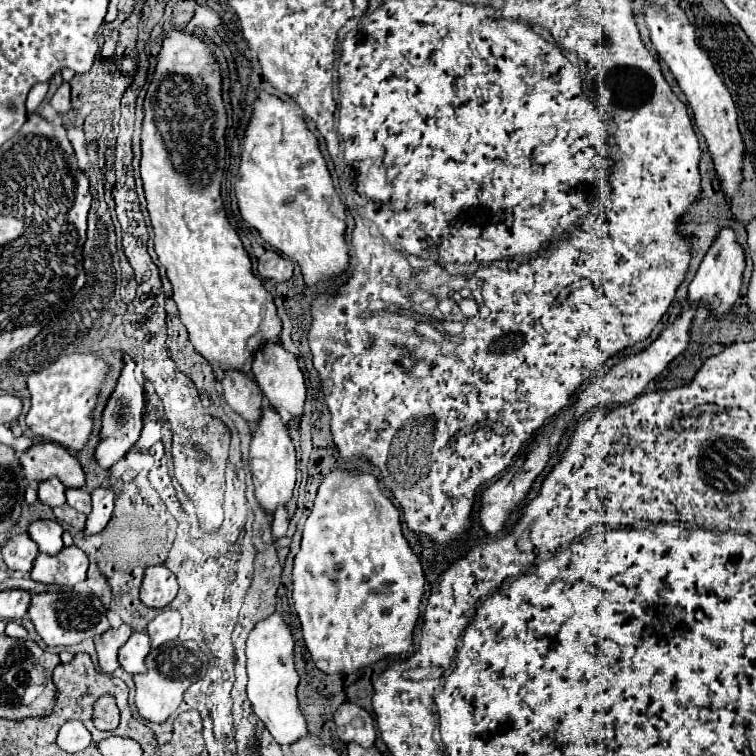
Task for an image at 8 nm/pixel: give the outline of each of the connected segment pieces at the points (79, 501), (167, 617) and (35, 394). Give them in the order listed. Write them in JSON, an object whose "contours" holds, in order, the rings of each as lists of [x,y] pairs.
{"contours":[[[[73,487],[65,489],[65,497],[67,497],[67,503],[77,511],[83,511],[83,513],[91,511],[91,495],[85,489],[73,489]]],[[[163,609],[153,621],[147,625],[147,635],[151,637],[153,647],[159,647],[167,641],[177,639],[181,629],[181,613],[175,609]]],[[[75,353],[69,357],[61,357],[47,369],[29,375],[27,387],[31,393],[31,411],[25,419],[27,427],[45,441],[55,441],[73,451],[83,449],[93,427],[91,411],[95,407],[95,399],[107,371],[109,367],[103,359],[95,355]]]]}

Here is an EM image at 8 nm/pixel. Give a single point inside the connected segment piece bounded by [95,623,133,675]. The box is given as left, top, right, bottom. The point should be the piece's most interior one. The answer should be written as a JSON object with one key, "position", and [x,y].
{"position":[107,645]}

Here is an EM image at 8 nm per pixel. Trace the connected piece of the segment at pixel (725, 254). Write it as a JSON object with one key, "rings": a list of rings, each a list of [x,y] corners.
{"rings":[[[725,227],[725,229],[721,229],[719,237],[713,241],[699,271],[695,273],[695,279],[689,285],[687,301],[689,303],[707,303],[709,309],[715,311],[715,319],[723,319],[739,297],[743,269],[745,269],[745,253],[743,253],[741,245],[735,241],[735,231]]]}

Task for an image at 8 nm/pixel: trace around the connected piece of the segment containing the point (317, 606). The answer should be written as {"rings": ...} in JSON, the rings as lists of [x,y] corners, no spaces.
{"rings":[[[329,473],[305,521],[301,551],[293,567],[293,601],[301,619],[303,641],[315,667],[327,675],[347,677],[381,659],[403,655],[413,647],[413,631],[425,591],[425,577],[417,555],[401,533],[399,509],[379,491],[369,473]]]}

